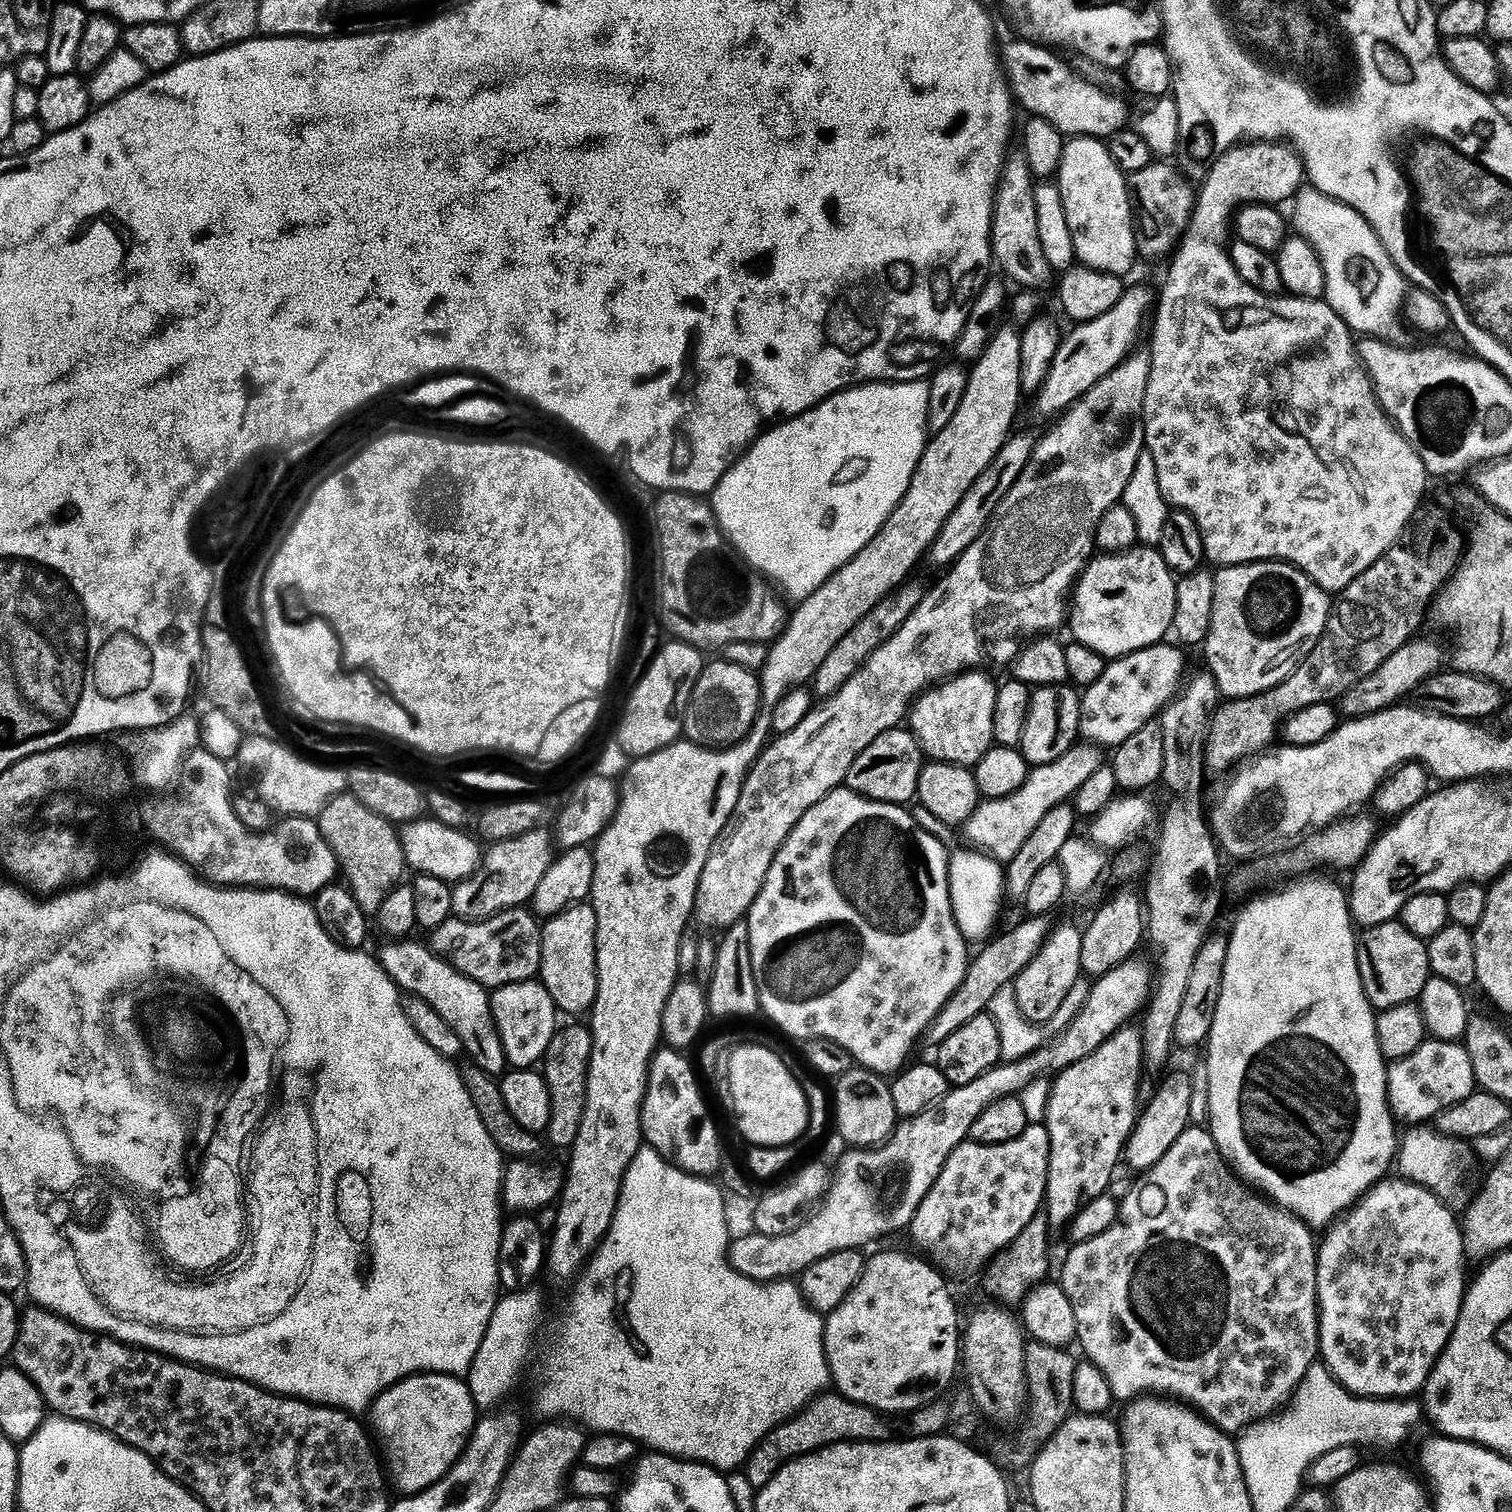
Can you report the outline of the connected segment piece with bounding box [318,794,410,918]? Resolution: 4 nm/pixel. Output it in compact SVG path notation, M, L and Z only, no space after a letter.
M352 794L337 796L319 816L320 832L324 841L334 850L336 863L347 887L351 888L358 906L370 918L383 910L400 888L404 875L410 872L408 853L404 849L401 833L384 817L374 814L364 805L363 799Z

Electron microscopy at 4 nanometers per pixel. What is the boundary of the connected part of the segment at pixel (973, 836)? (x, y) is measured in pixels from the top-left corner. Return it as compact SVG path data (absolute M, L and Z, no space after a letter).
M1068 752L1058 762L1032 768L1027 782L1014 794L1001 800L985 799L981 803L963 829L965 838L975 851L991 856L993 860L1011 862L1017 859L1033 843L1034 837L1051 817L1048 815L1068 799L1071 801L1101 767L1102 756Z

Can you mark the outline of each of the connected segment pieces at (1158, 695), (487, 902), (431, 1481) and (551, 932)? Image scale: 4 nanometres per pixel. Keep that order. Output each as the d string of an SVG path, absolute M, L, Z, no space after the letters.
M1161 642L1109 663L1104 680L1087 689L1082 700L1082 732L1101 749L1119 749L1149 727L1148 723L1175 701L1184 676L1183 647Z
M517 837L516 839L498 842L484 856L484 866L491 874L471 902L468 910L471 919L479 919L482 914L494 914L497 917L503 912L518 908L528 903L536 894L538 888L545 883L548 872L554 863L551 848L544 842L536 842L533 837Z
M429 1372L411 1376L408 1380L389 1388L387 1392L383 1392L372 1405L370 1417L372 1416L371 1427L382 1449L391 1483L395 1487L397 1484L405 1492L403 1495L411 1498L427 1492L429 1488L445 1479L464 1455L464 1449L469 1447L478 1423L476 1412L478 1413L478 1405L472 1397L471 1387L459 1376L442 1376L439 1372Z
M580 902L553 915L544 930L544 967L542 983L554 998L561 1013L576 1016L579 1012L591 1013L596 1006L600 990L598 970L598 933L600 919L591 903Z

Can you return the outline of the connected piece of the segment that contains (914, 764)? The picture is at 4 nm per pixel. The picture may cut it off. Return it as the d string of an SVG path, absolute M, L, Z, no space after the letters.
M911 731L887 732L882 738L878 738L878 742L874 742L874 746L870 746L870 750L864 752L862 760L864 765L851 777L850 784L867 800L908 806L911 805L911 800L917 799L920 775L924 769L926 757L924 749L920 747L920 741L912 735Z

